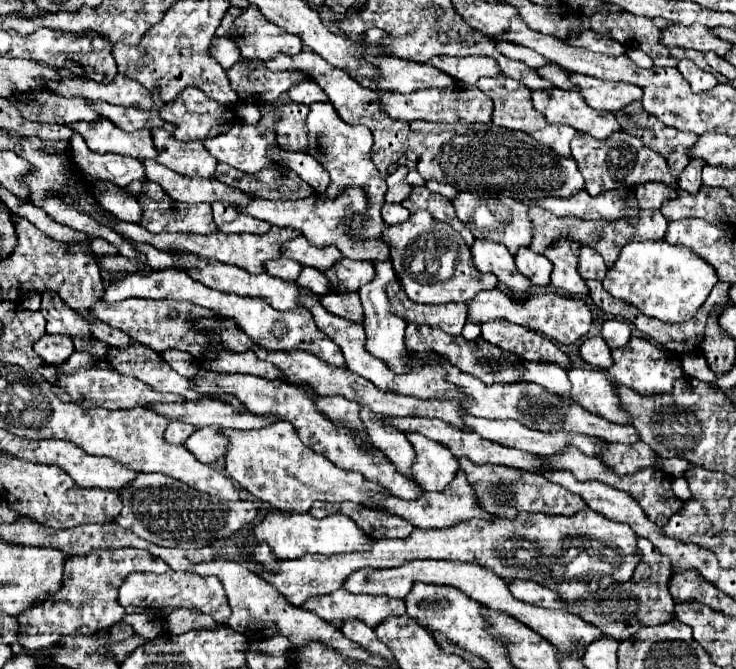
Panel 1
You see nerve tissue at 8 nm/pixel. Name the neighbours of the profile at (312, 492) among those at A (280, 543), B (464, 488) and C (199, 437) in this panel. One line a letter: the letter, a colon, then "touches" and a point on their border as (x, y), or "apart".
A: touches (288, 512)
B: touches (374, 493)
C: touches (225, 440)

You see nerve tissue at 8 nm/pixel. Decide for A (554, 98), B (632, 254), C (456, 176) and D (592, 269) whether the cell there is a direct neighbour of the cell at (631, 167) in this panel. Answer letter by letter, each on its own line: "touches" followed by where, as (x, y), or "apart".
A: touches (596, 137)
B: apart
C: touches (579, 170)
D: apart

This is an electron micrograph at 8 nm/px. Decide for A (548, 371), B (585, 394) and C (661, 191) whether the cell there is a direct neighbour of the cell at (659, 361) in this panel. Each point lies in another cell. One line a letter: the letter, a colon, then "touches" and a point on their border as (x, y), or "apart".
A: apart
B: touches (610, 378)
C: apart

